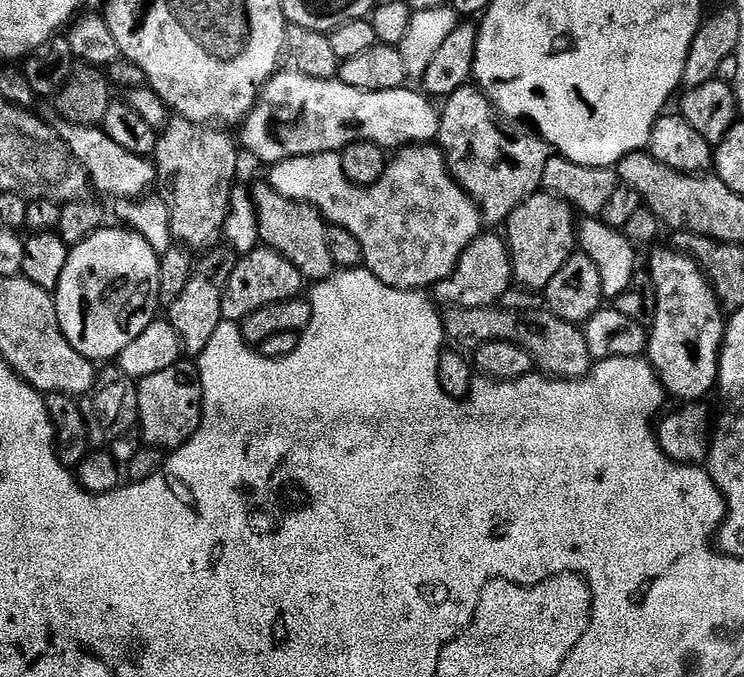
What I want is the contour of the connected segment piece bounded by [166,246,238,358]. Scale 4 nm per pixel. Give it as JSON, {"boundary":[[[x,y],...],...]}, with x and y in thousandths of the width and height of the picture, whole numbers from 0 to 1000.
{"boundary":[[[292,363],[284,372],[273,374],[262,386],[255,417],[250,417],[250,428],[245,428],[239,446],[224,451],[223,471],[238,490],[243,516],[254,527],[269,527],[272,517],[277,517],[277,510],[282,507],[288,487],[293,487],[301,473],[298,440],[309,417],[309,405],[315,405],[319,383],[319,374],[306,363]]]}

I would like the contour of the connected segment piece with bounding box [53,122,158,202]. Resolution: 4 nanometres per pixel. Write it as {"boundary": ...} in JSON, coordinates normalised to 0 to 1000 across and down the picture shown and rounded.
{"boundary":[[[90,180],[79,182],[71,185],[74,195],[91,213],[91,220],[97,230],[117,251],[120,270],[128,282],[130,279],[140,290],[152,290],[151,295],[156,298],[160,295],[185,297],[190,292],[198,291],[200,285],[203,285],[199,282],[202,282],[204,276],[207,279],[211,276],[210,245],[200,232],[187,230],[160,216],[136,188],[116,183],[94,183]]]}

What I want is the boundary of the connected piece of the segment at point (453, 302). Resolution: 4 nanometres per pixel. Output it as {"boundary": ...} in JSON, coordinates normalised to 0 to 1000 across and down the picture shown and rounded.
{"boundary":[[[656,340],[637,352],[632,363],[616,381],[610,399],[583,421],[583,443],[598,456],[605,455],[660,455],[671,451],[675,434],[690,424],[688,383],[683,374],[683,360],[676,347],[665,349]]]}

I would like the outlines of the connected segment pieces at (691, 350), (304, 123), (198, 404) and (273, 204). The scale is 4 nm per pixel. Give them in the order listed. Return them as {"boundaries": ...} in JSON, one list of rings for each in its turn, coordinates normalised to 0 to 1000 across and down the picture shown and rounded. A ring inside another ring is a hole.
{"boundaries":[[[[902,363],[875,368],[876,380],[871,384],[868,400],[876,409],[882,430],[882,471],[870,492],[868,530],[892,566],[894,581],[909,594],[941,594],[945,585],[958,583],[968,545],[968,514],[973,508],[976,461],[940,390]]],[[[397,103],[372,105],[371,111],[360,120],[360,126],[349,134],[349,143],[344,148],[344,155],[339,158],[339,167],[333,170],[325,180],[328,189],[328,213],[325,207],[325,219],[329,226],[335,225],[344,236],[351,236],[355,245],[364,245],[388,236],[390,233],[406,233],[407,230],[421,230],[422,227],[433,227],[434,225],[456,225],[458,219],[468,213],[478,213],[484,207],[496,207],[500,213],[505,213],[509,219],[517,222],[536,222],[560,213],[581,213],[591,199],[591,165],[589,164],[579,146],[569,134],[552,136],[548,127],[531,130],[530,133],[508,133],[507,136],[493,136],[492,133],[476,133],[476,127],[465,127],[456,115],[450,118],[433,118],[430,115],[417,115]]],[[[243,529],[223,547],[188,558],[183,575],[188,613],[185,638],[195,657],[216,665],[235,665],[263,640],[274,610],[274,578],[269,545],[257,530]]],[[[359,269],[337,273],[336,282],[344,306],[351,356],[390,387],[395,387],[395,393],[401,393],[401,399],[409,406],[410,415],[440,414],[452,390],[444,378],[442,359],[438,357],[442,332],[429,310],[398,295],[379,292],[379,287],[374,287],[374,281],[368,281]]]]}

